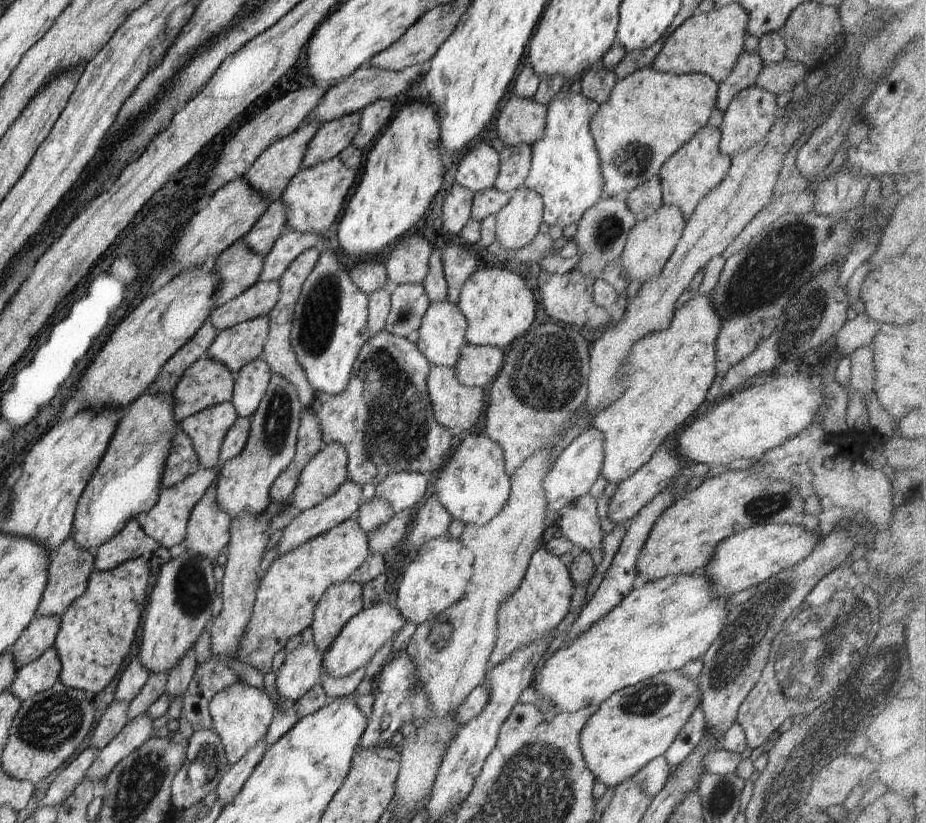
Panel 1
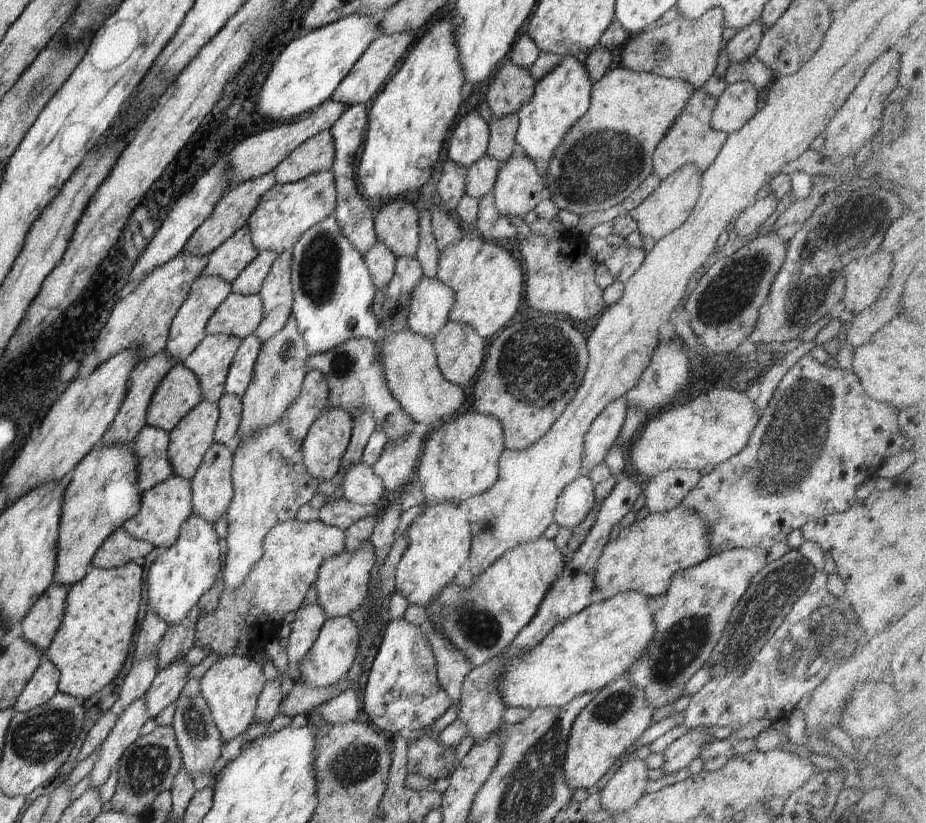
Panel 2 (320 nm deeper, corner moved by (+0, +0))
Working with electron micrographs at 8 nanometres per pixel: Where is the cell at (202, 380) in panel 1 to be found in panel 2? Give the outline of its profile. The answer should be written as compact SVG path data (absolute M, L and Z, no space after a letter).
M178 363L156 388L154 398L148 404L146 425L170 433L192 408L203 401L202 388L196 374Z

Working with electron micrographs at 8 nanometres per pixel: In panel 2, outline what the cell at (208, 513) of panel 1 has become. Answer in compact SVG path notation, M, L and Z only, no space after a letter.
M213 443L208 448L208 452L204 454L204 460L202 460L196 476L191 479L193 513L196 516L202 516L211 525L228 512L228 508L232 502L234 494L232 485L233 451L233 448L226 445Z

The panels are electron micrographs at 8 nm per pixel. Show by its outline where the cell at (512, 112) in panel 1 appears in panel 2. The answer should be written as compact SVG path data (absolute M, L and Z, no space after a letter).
M508 60L490 82L486 100L493 117L502 118L517 113L532 96L536 81L527 68L520 68Z

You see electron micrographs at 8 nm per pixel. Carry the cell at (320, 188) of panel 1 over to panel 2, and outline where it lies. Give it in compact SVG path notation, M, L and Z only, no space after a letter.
M332 170L310 174L307 178L294 183L277 183L260 198L256 210L248 218L246 225L250 228L254 248L258 253L272 250L280 254L291 250L306 230L310 230L312 226L318 225L318 222L334 214L336 198L336 184Z

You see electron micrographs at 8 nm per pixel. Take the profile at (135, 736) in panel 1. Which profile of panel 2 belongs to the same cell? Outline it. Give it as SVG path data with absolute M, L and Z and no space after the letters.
M174 660L157 673L150 689L144 696L148 719L154 720L164 708L175 703L187 683L189 666L183 660Z

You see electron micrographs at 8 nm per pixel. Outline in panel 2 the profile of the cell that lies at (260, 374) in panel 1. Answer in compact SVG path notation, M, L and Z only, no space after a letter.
M254 334L242 339L242 344L229 368L224 394L238 396L238 398L246 394L254 376L254 364L260 354L260 348L261 342Z

